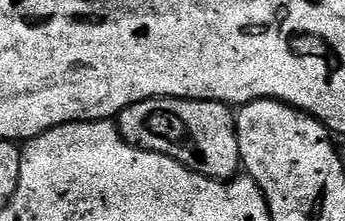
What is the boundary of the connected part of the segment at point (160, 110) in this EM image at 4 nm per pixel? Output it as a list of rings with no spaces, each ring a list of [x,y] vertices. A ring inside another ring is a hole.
[[[150,98],[122,110],[117,125],[119,135],[131,146],[175,158],[201,176],[226,182],[240,173],[235,114],[225,102]]]

